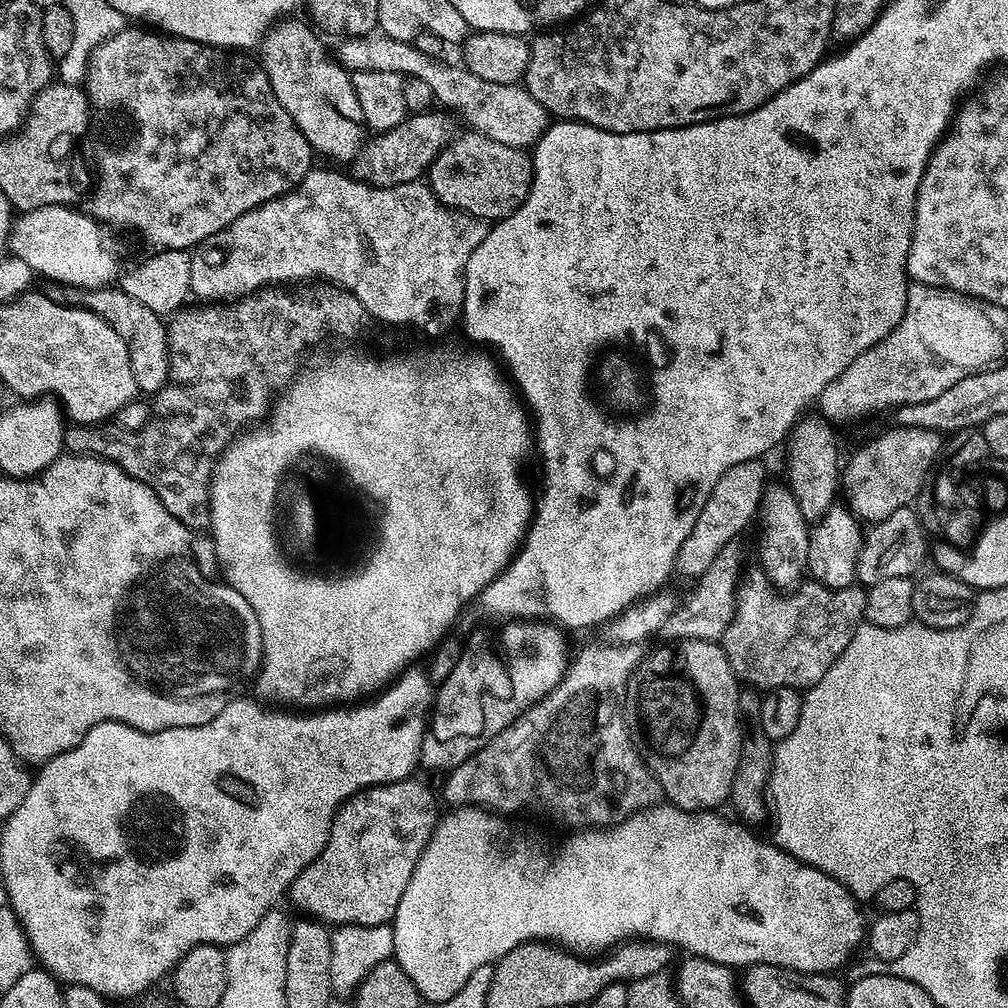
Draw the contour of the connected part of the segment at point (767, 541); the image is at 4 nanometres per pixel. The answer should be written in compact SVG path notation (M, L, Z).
M769 483L761 495L757 507L756 527L758 540L756 556L761 570L768 578L767 583L780 590L788 590L801 583L801 574L805 573L809 552L808 521L794 501L787 485Z

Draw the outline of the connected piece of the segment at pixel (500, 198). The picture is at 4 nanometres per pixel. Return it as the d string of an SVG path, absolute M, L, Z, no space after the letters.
M475 130L449 140L428 167L426 183L448 208L479 216L485 222L514 214L532 188L532 157L527 151L494 142Z

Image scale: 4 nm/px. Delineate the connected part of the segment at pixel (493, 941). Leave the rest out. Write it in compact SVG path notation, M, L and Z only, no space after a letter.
M661 802L656 804L652 808L641 808L640 811L633 814L633 816L627 816L620 824L614 824L611 826L600 826L595 830L576 830L572 837L553 854L552 860L547 860L544 857L544 848L540 844L536 844L532 848L532 844L528 841L528 836L524 832L519 832L518 829L512 828L511 819L505 818L503 815L497 814L495 811L489 810L483 806L456 806L451 809L452 813L449 816L441 815L439 817L436 829L432 832L432 837L428 839L428 845L422 850L422 854L418 858L418 862L414 866L414 874L410 874L410 882L406 882L406 890L402 890L402 898L398 902L396 907L396 914L390 921L390 927L392 930L392 937L394 938L394 946L392 947L392 956L396 963L402 966L402 970L412 979L414 986L420 992L421 997L425 1001L431 1002L433 1005L443 1000L449 1000L454 998L454 994L458 994L458 990L462 990L462 986L466 986L466 982L470 978L470 974L474 974L474 970L479 968L486 968L495 965L496 961L501 960L507 952L514 950L520 944L526 944L529 942L551 942L553 945L559 946L561 949L567 950L572 954L586 954L582 952L600 952L596 954L604 954L609 950L615 949L617 946L631 941L633 938L639 938L644 942L655 942L657 944L666 944L673 949L685 948L688 954L692 956L700 956L704 960L713 960L716 964L722 964L725 966L751 966L754 964L773 964L779 968L788 968L791 972L811 972L813 974L832 974L837 970L836 967L839 964L844 964L848 960L848 955L855 950L856 947L861 947L862 941L866 936L866 920L860 917L861 905L857 901L852 899L852 895L844 889L843 886L837 880L834 880L827 876L822 870L812 868L808 864L802 863L800 860L795 860L794 857L788 855L782 849L777 848L775 843L769 842L768 844L764 840L759 840L755 836L751 827L745 826L743 823L737 822L735 819L727 820L724 816L719 816L721 813L716 810L705 810L702 812L687 812L685 808L677 808L675 804L671 802Z

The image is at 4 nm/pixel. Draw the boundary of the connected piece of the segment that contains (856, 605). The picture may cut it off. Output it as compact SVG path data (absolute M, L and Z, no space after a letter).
M804 582L795 590L780 591L772 586L764 588L741 587L736 593L735 611L724 630L722 647L737 681L753 684L759 690L814 687L834 666L838 654L846 650L854 630L864 620L864 593L860 586L851 588L825 588L823 584Z

